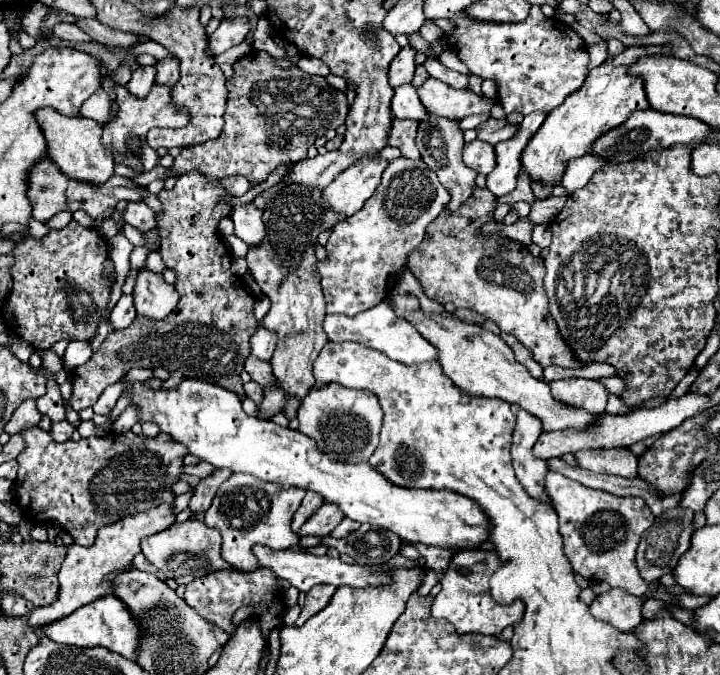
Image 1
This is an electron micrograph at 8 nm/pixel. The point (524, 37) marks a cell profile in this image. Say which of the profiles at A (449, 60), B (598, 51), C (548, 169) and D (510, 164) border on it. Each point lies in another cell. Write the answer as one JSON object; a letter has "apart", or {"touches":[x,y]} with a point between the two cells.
{"A":{"touches":[459,58]},"B":{"touches":[588,56]},"C":{"touches":[571,93]},"D":{"touches":[536,111]}}

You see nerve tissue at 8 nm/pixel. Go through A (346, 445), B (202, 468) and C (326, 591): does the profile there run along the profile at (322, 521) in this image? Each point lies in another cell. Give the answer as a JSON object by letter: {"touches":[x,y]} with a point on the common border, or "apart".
{"A":"apart","B":"apart","C":"apart"}

